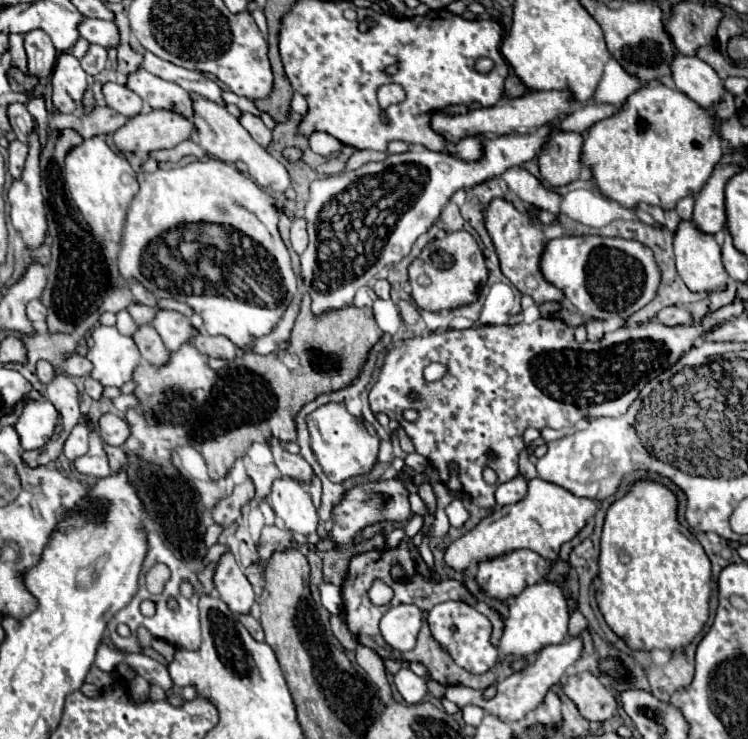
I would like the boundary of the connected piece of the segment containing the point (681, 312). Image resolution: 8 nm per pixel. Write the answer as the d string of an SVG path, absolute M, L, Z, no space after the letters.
M670 306L670 308L662 308L656 318L664 324L664 326L678 326L678 324L688 324L690 322L690 312L678 306Z

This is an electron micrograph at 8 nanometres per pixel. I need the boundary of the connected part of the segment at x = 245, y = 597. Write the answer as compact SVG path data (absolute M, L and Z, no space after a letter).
M230 552L222 556L216 568L214 586L234 614L250 614L250 608L254 604L254 590L246 580L242 568L236 566L236 560Z

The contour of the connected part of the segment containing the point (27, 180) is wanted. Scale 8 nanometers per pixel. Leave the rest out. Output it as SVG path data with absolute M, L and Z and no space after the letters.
M32 132L30 136L30 154L26 160L26 168L22 172L22 178L16 180L10 190L8 190L8 202L10 202L10 218L12 226L16 232L20 232L26 248L36 250L44 244L44 238L48 234L48 224L46 224L46 210L44 210L44 198L40 192L40 168L38 168L38 158L40 158L40 144L38 144L38 132Z

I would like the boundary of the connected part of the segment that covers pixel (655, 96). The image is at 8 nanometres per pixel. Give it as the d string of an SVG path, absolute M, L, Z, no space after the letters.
M664 84L644 86L624 102L618 114L596 122L586 132L580 162L590 168L596 188L620 206L634 210L644 202L672 210L680 198L698 194L710 178L724 154L716 126L732 114L732 94L726 94L714 112L706 112L680 90Z

